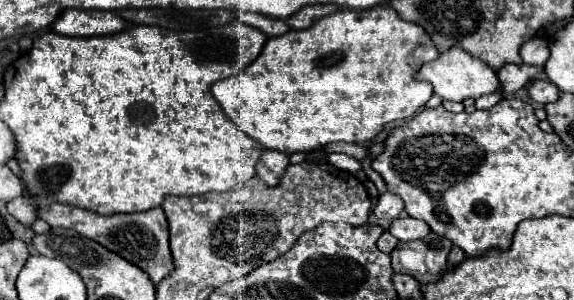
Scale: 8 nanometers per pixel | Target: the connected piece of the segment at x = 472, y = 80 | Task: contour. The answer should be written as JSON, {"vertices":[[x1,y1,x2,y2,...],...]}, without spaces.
{"vertices":[[453,47,445,53,441,53,435,61,429,61,425,63,417,73,415,73,417,79,425,79,433,85,433,91,441,97,441,99,447,99,447,101,465,101,465,99,477,99,481,95,487,95,487,93,495,93,499,91,499,79,495,75,495,71,481,59,473,57,471,53,467,53,465,49,459,49,459,47]]}

